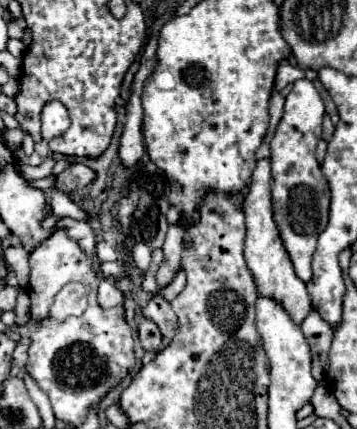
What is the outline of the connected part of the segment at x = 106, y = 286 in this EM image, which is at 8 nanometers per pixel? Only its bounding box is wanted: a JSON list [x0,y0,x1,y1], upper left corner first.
[97,279,123,309]

